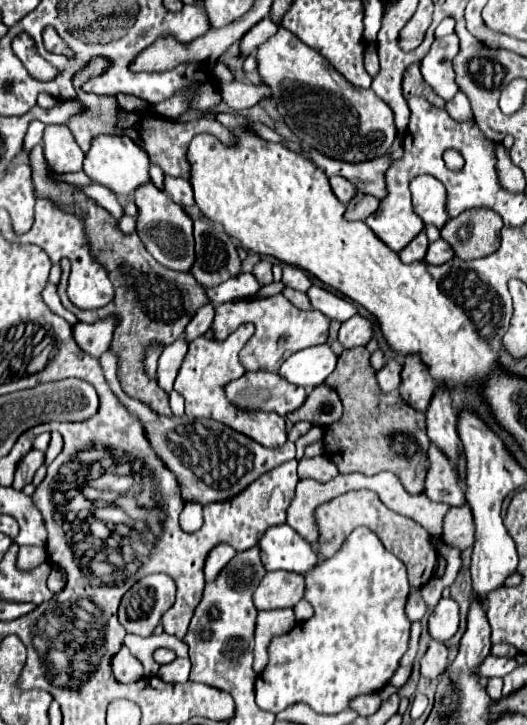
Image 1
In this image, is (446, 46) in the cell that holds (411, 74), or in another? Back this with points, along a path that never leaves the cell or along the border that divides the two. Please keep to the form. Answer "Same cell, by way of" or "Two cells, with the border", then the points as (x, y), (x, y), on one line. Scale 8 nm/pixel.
Two cells, with the border (419, 63), (421, 75), (423, 75), (425, 81), (435, 90), (435, 93), (437, 93), (439, 97), (442, 97), (446, 102)

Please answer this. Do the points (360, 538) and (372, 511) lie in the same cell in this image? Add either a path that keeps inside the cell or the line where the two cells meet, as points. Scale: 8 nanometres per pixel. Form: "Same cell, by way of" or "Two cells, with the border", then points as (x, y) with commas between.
Two cells, with the border (327, 559), (336, 555), (342, 549), (346, 538), (356, 528), (362, 526), (371, 529), (379, 537), (381, 543), (395, 557)

